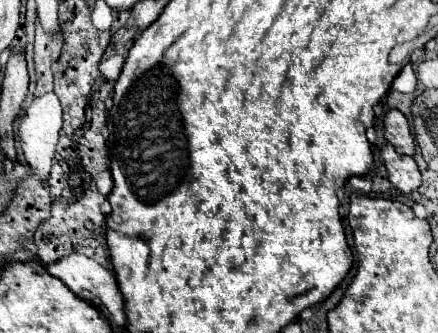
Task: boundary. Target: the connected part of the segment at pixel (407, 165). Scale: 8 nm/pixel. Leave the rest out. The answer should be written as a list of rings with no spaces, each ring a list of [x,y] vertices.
[[[385,144],[381,150],[383,164],[387,168],[387,176],[395,188],[399,188],[403,194],[411,194],[421,186],[421,174],[413,158],[397,154],[391,144]]]

